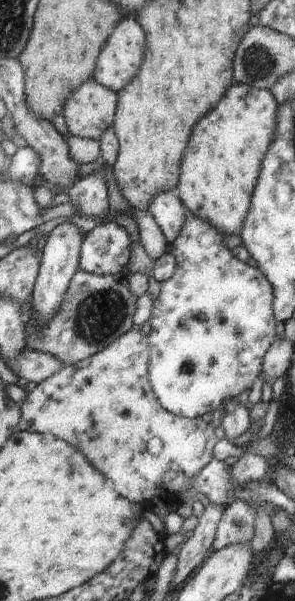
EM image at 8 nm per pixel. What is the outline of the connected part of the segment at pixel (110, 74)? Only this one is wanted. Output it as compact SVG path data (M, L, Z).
M122 17L112 30L112 35L106 40L98 56L92 79L100 85L118 93L121 89L124 89L139 72L145 49L145 31L141 29L141 25L136 19Z

